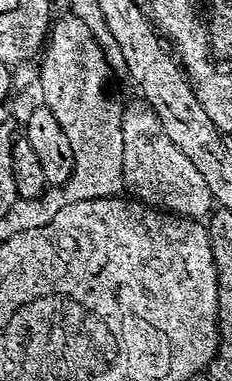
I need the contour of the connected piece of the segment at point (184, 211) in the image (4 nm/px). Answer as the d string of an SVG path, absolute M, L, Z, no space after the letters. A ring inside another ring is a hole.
M135 100L120 114L122 128L122 172L127 193L137 202L181 218L204 220L214 201L206 184L182 156L162 128L158 116L143 100Z

